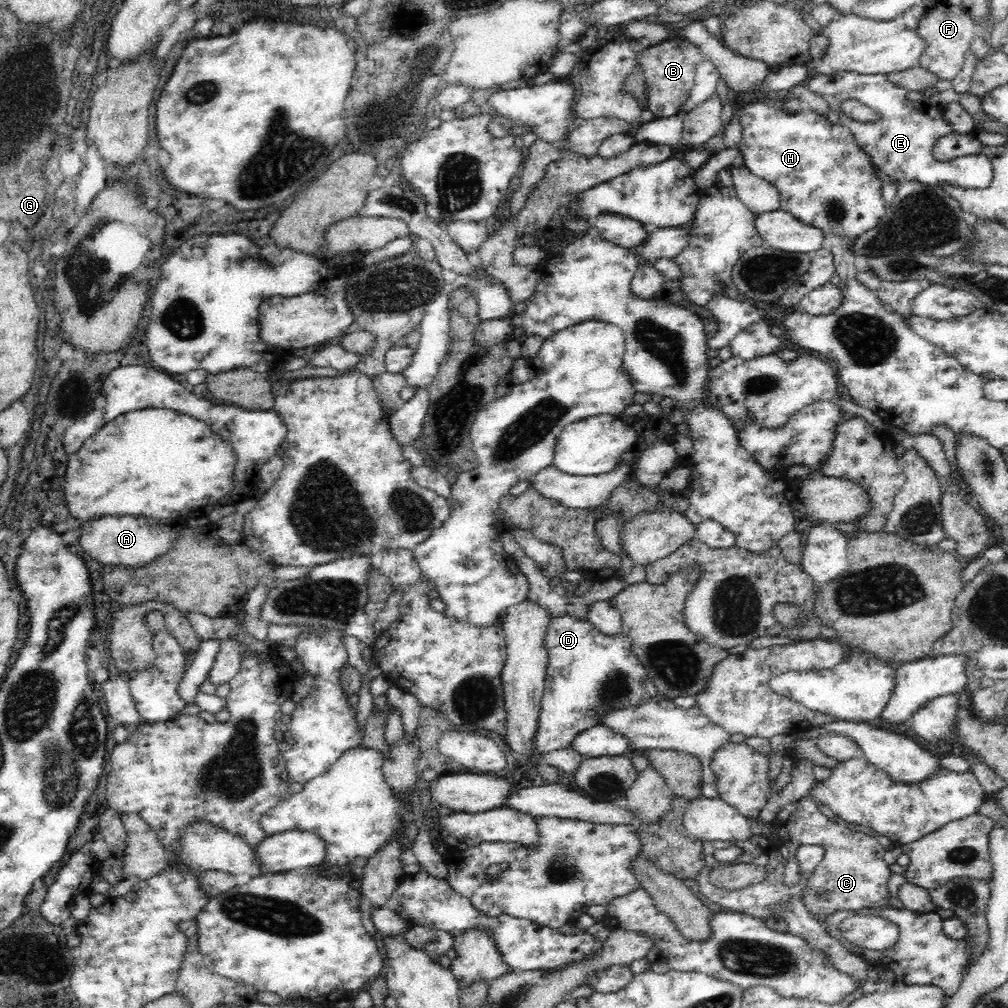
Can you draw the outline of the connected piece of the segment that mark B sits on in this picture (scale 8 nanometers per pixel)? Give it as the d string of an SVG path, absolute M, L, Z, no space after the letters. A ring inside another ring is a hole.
M684 36L664 40L656 46L649 46L636 53L635 59L638 66L642 68L642 72L644 72L645 89L648 92L647 109L653 112L655 118L666 118L683 109L694 84L695 70L703 58L704 56L698 46L684 38Z

